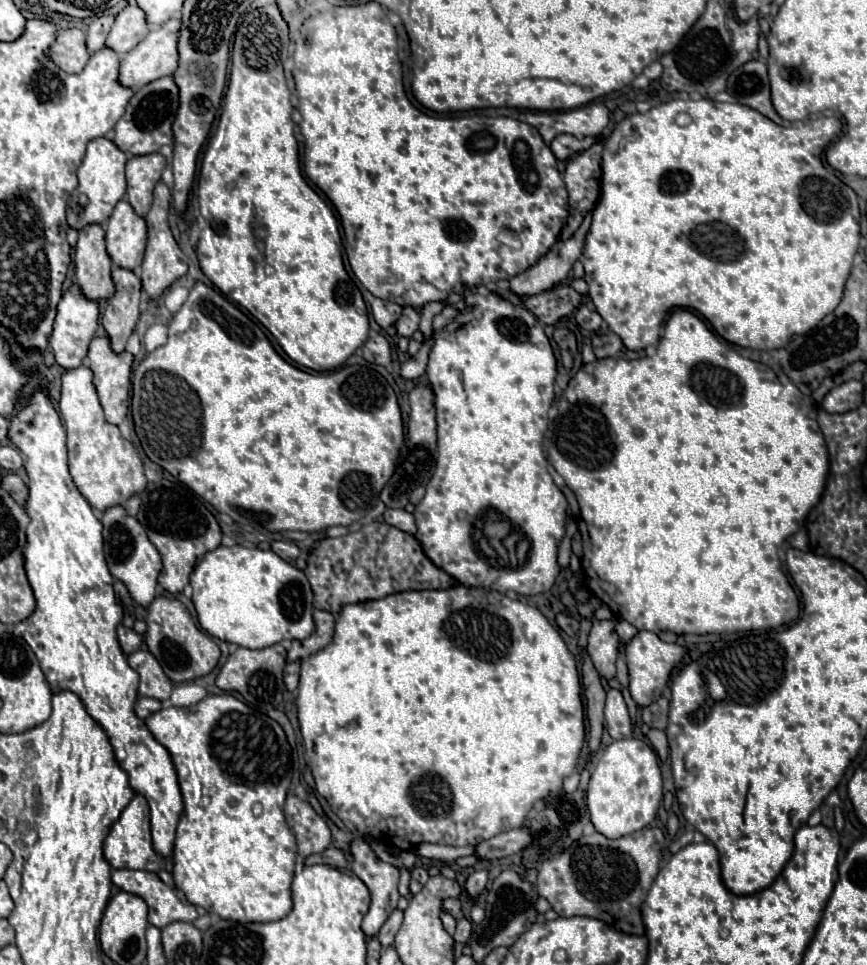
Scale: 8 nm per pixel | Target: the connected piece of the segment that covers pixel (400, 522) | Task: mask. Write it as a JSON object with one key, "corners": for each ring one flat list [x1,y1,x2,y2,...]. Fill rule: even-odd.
{"corners":[[387,508,383,516,385,516,387,524,391,524,391,526,395,526,395,528,407,532,407,534,417,534,415,518,407,510,401,510,401,508,399,510,391,510,391,508]]}

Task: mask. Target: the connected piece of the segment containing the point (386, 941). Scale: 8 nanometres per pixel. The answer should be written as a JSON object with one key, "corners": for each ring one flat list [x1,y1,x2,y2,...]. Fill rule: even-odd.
{"corners":[[395,910,395,912,391,912,391,916,387,918,387,922,381,926,381,930,379,930,379,940,381,940,381,946,383,946,383,948,387,948,387,946,393,944,393,938,395,938,395,934,397,934,401,922,403,922,403,912,401,912,401,910]]}

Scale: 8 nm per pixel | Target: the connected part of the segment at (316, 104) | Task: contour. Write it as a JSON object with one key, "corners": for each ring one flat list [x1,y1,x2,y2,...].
{"corners":[[327,2,325,4,326,7,329,6,327,12,315,14,303,24,303,30,301,30,301,36,297,38,297,48,295,48,293,76,297,84,299,112,303,116,301,134,305,136,303,166,305,166,307,178,325,192,325,196,333,202,335,210,339,212,341,226,345,230,345,252,359,282,377,298,391,300,399,306,423,308,429,302,445,300,451,292,461,294,479,284,491,286,491,284,497,284,499,280,513,278,515,274,535,266,535,262,539,262,539,258,543,258,543,254,547,254,547,250,551,250,551,246,557,242,569,214,567,188,557,168,557,158,551,152,551,148,543,142,537,128,525,122,513,120,513,118,505,118,505,116,433,118,433,116,421,114,407,100,403,92,403,84,401,84,403,72,401,72,399,56,397,56,397,42,409,42,409,39,406,31,396,31,403,30,400,17,377,2,369,2,363,6,335,6]]}

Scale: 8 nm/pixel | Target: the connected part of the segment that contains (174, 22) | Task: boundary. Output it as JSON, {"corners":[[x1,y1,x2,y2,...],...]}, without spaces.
{"corners":[[171,18,163,26,153,26,151,32,131,52,127,52,123,56,123,60,121,60,121,76,119,76,123,86,139,90,139,86,145,86,147,82,157,80,161,76,169,76,169,74,173,74,177,70,177,62,179,62,179,52,177,52,179,26,181,26,179,18]]}

